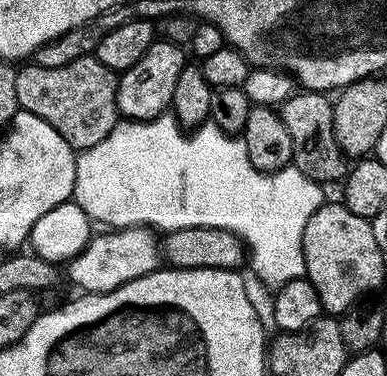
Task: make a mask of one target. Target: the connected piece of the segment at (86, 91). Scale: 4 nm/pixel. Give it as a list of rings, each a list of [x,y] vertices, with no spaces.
[[[94,55],[55,70],[38,67],[35,63],[25,64],[17,72],[16,86],[21,110],[50,123],[50,127],[54,127],[54,131],[58,131],[58,135],[77,151],[97,147],[122,121],[118,107],[120,77],[110,71],[110,67],[98,63]]]

